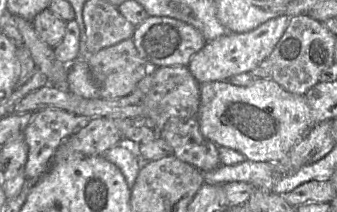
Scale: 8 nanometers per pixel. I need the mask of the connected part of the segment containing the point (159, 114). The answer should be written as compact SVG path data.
M170 66L170 67L157 67L151 69L151 71L137 84L136 91L139 91L143 97L144 97L144 102L146 105L146 116L140 116L140 117L147 117L151 119L156 128L159 131L159 137L162 138L164 141L166 141L173 149L173 154L176 156L178 159L181 161L187 162L202 172L205 171L211 171L216 169L221 165L219 153L218 153L218 146L205 138L201 131L200 131L200 125L199 125L199 105L200 105L200 84L196 81L194 76L191 74L191 72L188 70L188 67L186 66Z

